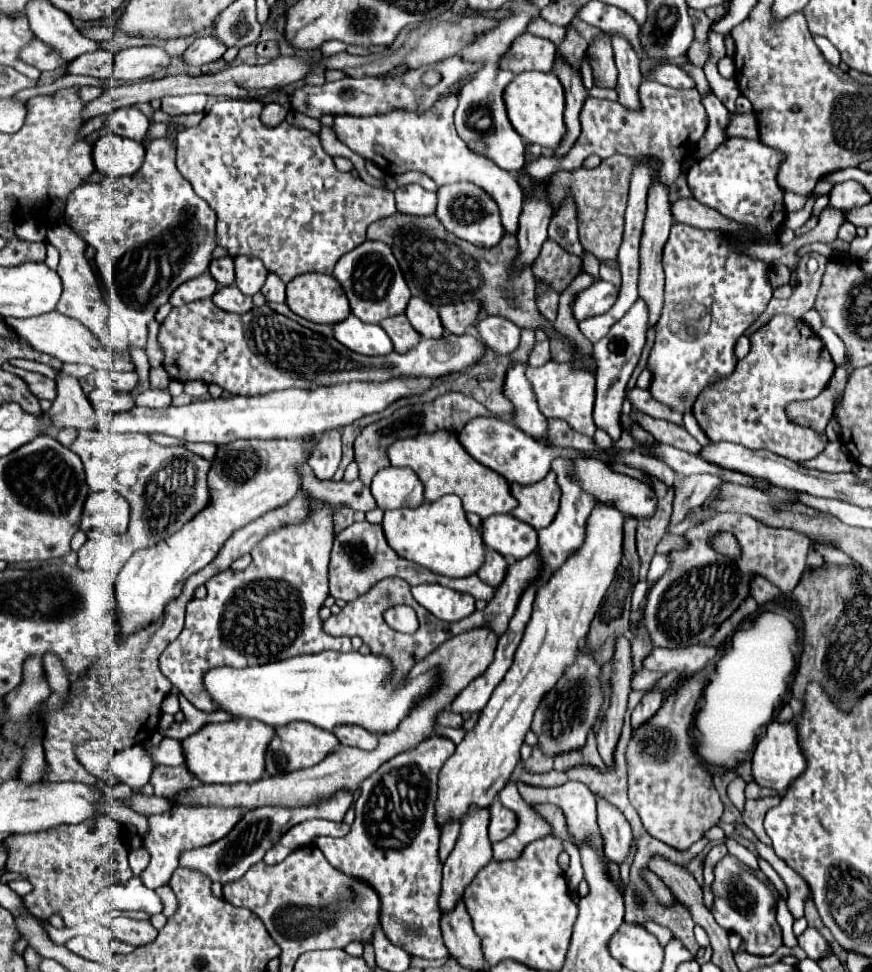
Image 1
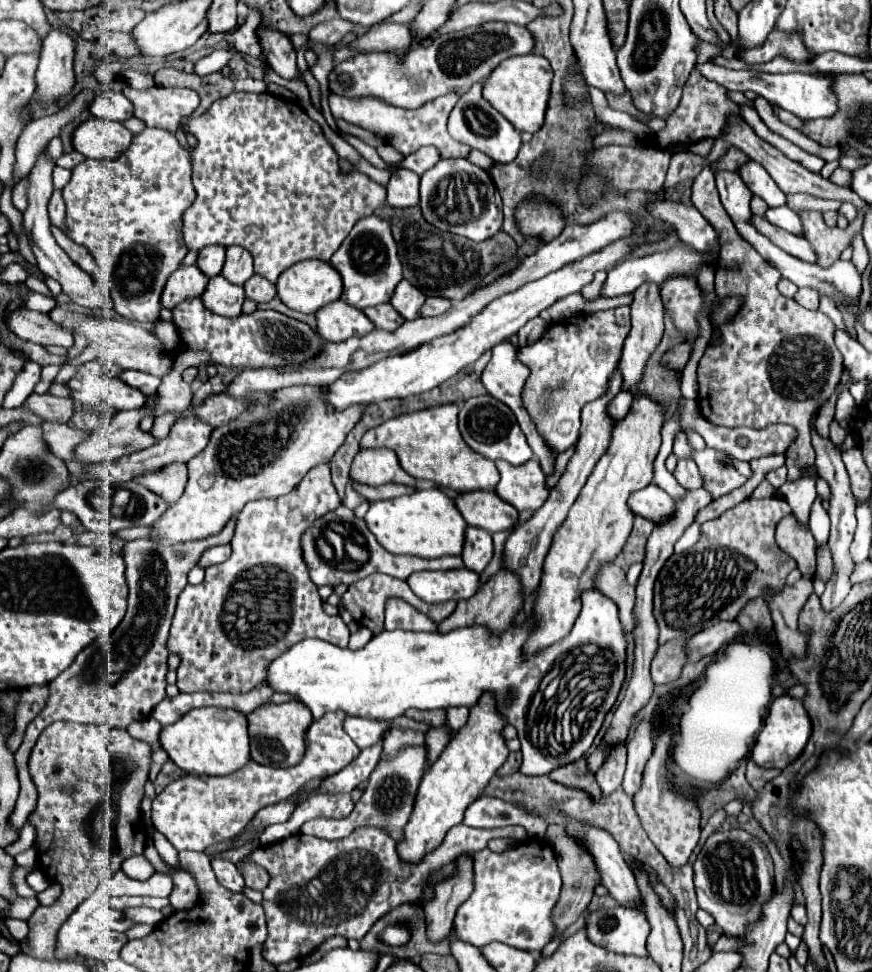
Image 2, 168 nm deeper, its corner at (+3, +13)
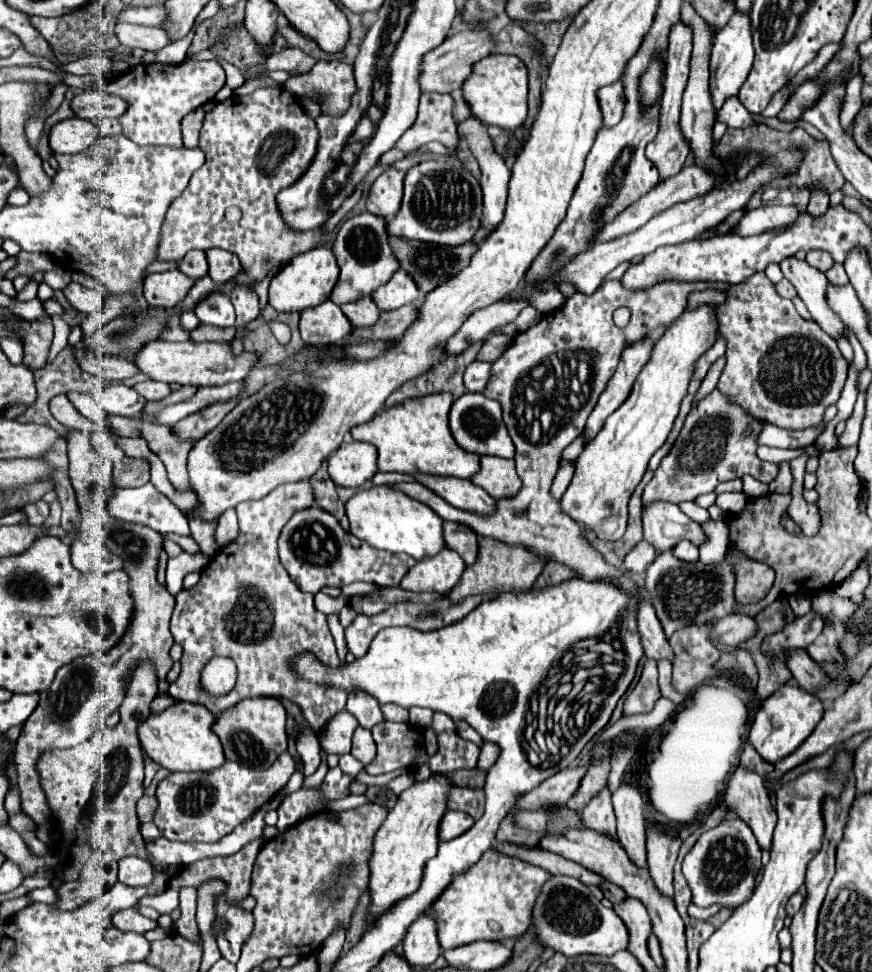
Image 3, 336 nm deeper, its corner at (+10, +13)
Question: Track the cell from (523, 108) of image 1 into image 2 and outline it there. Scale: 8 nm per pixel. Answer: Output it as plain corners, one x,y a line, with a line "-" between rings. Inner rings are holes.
536,54
512,56
510,60
500,62
492,74
486,78
482,96
488,100
518,132
538,132
548,104
548,86
552,80
552,68
548,68
548,60

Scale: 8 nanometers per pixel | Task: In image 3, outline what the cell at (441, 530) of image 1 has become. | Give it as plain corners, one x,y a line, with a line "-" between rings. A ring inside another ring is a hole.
387,486
361,490
345,504
345,512
351,522
351,534
359,540
365,540
367,544
373,544
373,548
403,552
415,556
417,560
423,560
425,556
437,556
445,548
441,516
437,516
437,512
433,512
427,504
409,498
399,490
389,490

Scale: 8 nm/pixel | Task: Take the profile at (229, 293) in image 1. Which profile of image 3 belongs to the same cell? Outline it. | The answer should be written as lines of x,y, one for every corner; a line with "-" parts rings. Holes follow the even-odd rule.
213,292
213,296
207,296
201,304
197,304
195,314
203,324
213,324
221,328
235,324
235,310
225,292

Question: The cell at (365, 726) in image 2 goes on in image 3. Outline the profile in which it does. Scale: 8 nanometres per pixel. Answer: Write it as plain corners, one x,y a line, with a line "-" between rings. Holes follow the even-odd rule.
357,726
355,734
353,734
351,754
353,754
359,762
363,762
363,764
369,764
369,762
375,758
375,742
373,742
371,730

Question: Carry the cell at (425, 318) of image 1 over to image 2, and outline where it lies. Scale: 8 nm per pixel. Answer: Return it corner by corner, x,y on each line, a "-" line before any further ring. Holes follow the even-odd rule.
402,280
396,286
390,304
400,312
400,316
404,320
414,320
414,318
418,318
418,312
422,308
424,300
426,300
426,296
416,286
412,286
408,280

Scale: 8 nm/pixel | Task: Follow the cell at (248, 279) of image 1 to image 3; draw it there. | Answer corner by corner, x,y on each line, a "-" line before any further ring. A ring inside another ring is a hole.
211,248
207,252
209,276
215,284
227,284
241,272
241,262
233,252
225,252
221,248

